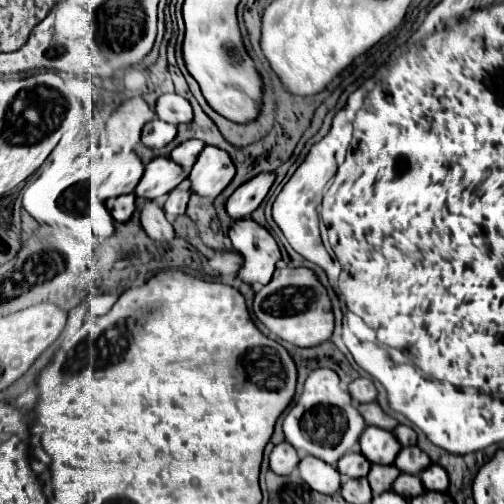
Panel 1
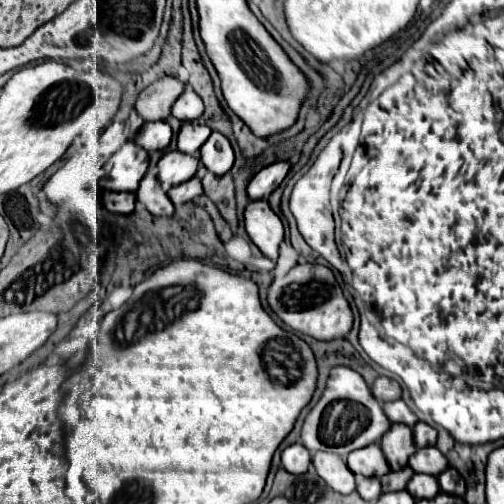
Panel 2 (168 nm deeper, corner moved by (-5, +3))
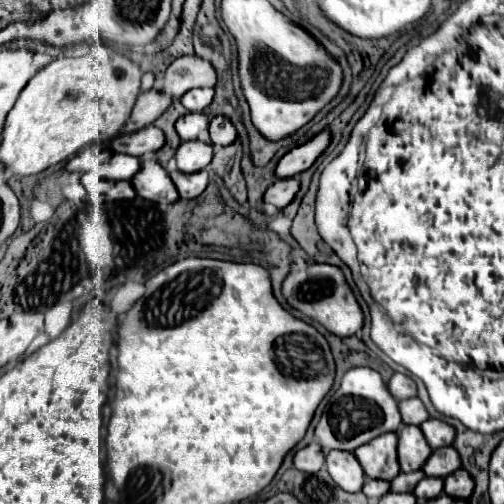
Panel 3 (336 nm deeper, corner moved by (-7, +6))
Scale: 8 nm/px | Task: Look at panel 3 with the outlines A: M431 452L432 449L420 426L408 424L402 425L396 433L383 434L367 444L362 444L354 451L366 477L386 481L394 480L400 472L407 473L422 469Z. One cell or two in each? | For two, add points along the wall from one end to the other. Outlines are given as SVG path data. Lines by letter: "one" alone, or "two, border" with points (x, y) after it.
A: two, border (396, 433), (396, 456), (400, 471)

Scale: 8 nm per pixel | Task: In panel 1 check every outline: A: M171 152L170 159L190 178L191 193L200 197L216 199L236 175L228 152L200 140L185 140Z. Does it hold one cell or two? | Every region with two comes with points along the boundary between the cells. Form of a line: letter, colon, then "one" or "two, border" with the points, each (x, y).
A: two, border (205, 145), (199, 152), (188, 176)

